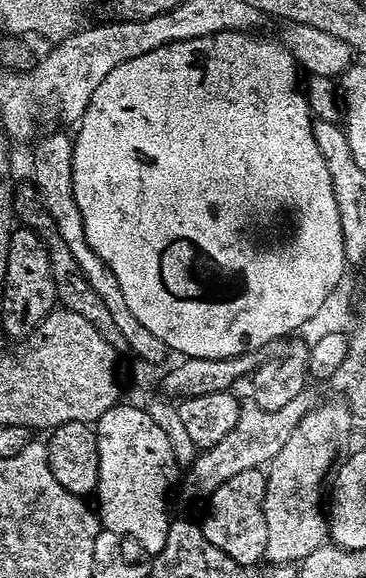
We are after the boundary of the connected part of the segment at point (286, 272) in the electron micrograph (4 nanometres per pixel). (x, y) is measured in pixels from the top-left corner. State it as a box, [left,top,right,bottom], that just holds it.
[73,30,349,358]

